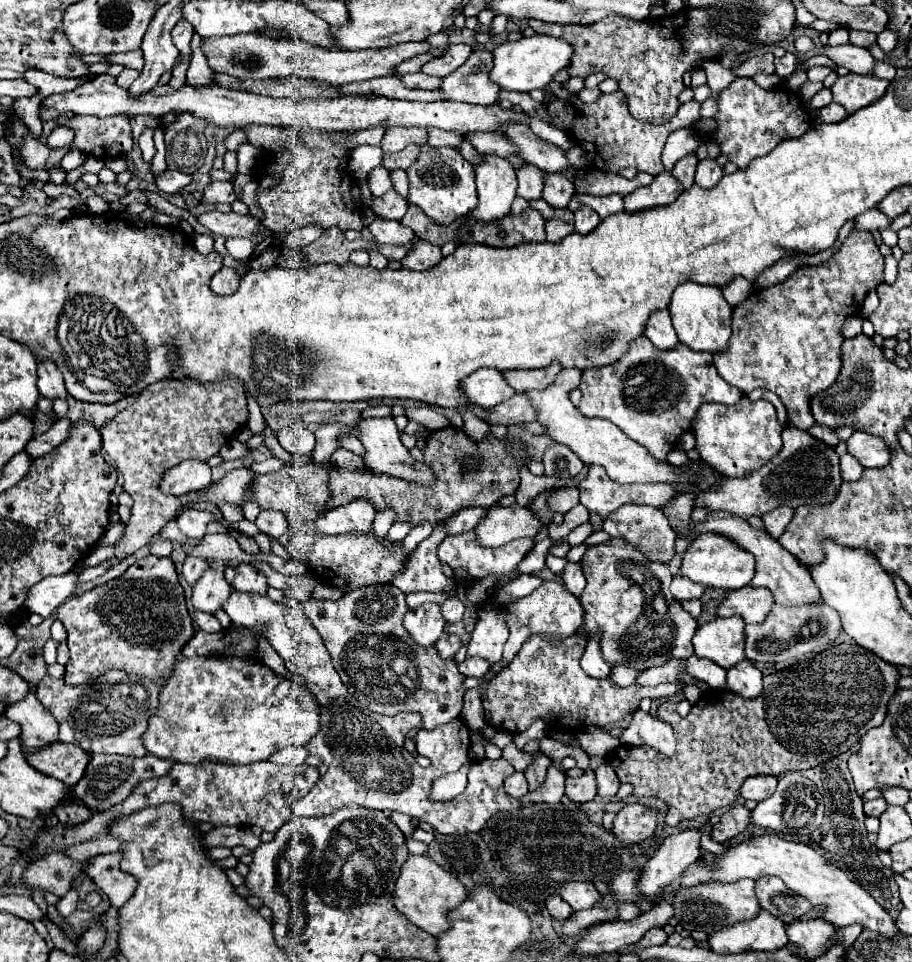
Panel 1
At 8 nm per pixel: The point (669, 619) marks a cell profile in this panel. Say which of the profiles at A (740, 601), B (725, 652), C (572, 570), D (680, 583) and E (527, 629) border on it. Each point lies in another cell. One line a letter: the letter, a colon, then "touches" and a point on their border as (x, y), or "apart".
A: apart
B: touches (691, 641)
C: touches (584, 578)
D: touches (671, 592)
E: touches (582, 608)

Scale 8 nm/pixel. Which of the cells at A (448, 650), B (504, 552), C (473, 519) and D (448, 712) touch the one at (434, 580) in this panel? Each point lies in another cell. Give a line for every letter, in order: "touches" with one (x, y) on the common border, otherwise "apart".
A: apart
B: touches (437, 550)
C: touches (445, 527)
D: touches (398, 588)

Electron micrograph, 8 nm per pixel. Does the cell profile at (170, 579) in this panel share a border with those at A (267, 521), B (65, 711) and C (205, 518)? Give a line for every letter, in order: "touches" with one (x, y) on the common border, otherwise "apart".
A: apart
B: touches (115, 669)
C: apart

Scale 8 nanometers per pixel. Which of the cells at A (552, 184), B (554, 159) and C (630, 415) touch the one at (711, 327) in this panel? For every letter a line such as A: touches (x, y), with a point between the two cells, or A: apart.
A: apart
B: apart
C: touches (694, 349)

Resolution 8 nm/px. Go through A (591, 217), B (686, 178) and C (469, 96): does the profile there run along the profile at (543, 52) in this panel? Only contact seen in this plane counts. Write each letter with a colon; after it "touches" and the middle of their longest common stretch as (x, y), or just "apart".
A: apart
B: apart
C: touches (490, 73)

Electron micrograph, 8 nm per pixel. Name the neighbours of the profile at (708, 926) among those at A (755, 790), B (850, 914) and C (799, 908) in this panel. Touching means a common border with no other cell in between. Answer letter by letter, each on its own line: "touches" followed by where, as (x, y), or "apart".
A: apart
B: touches (711, 882)
C: touches (756, 895)

